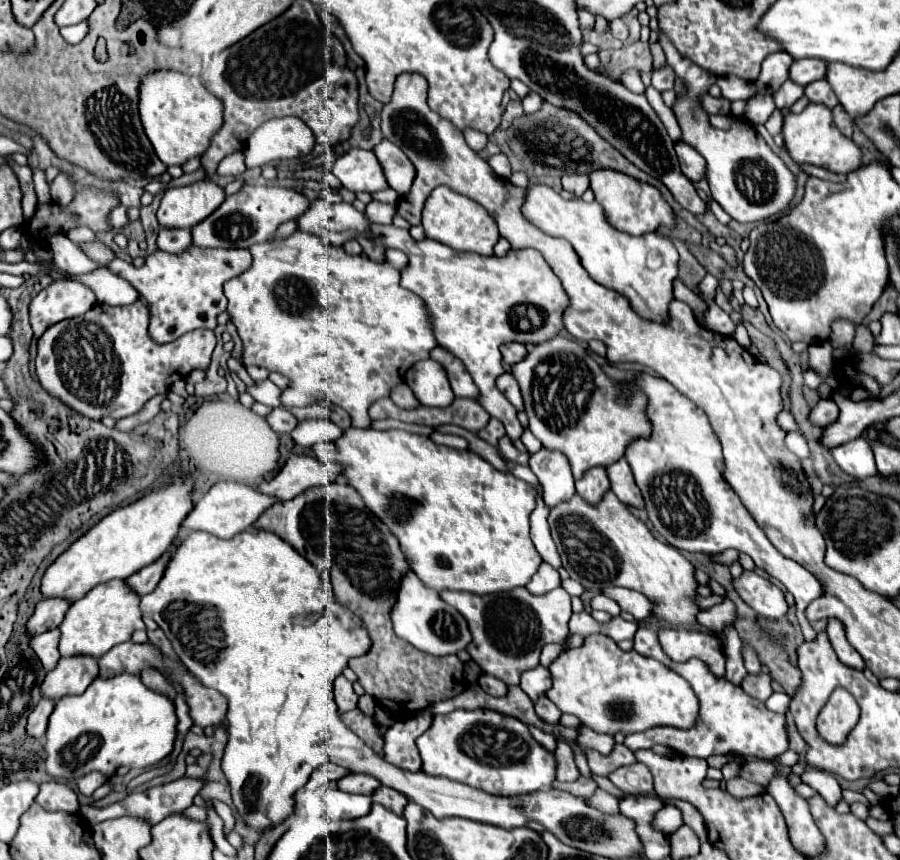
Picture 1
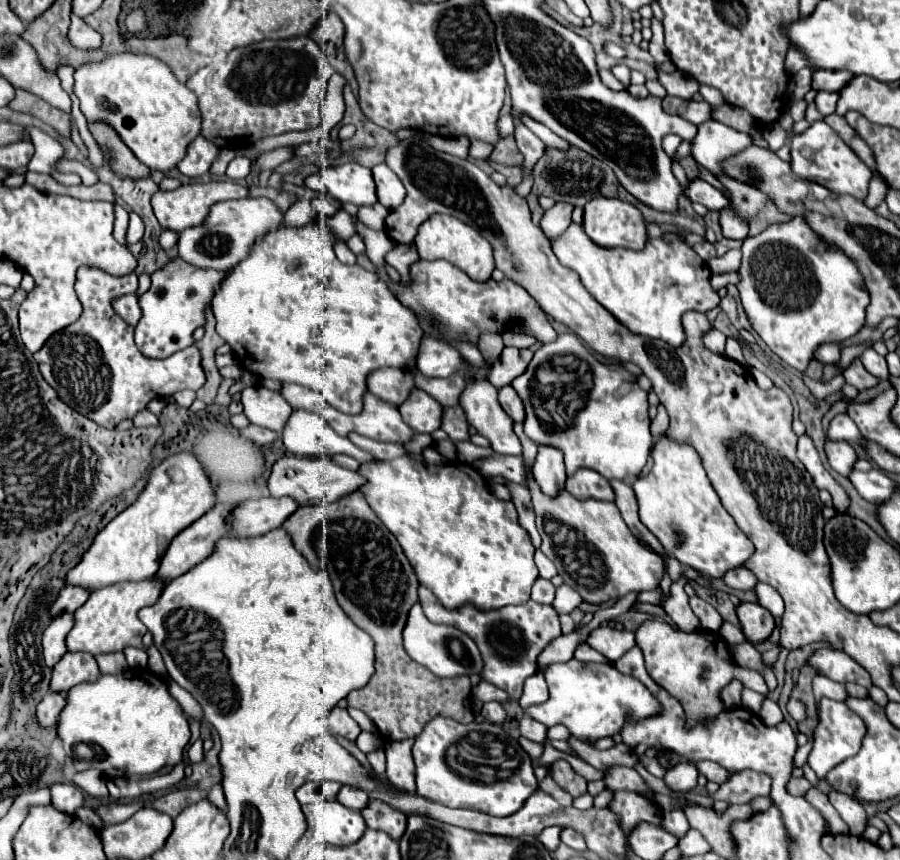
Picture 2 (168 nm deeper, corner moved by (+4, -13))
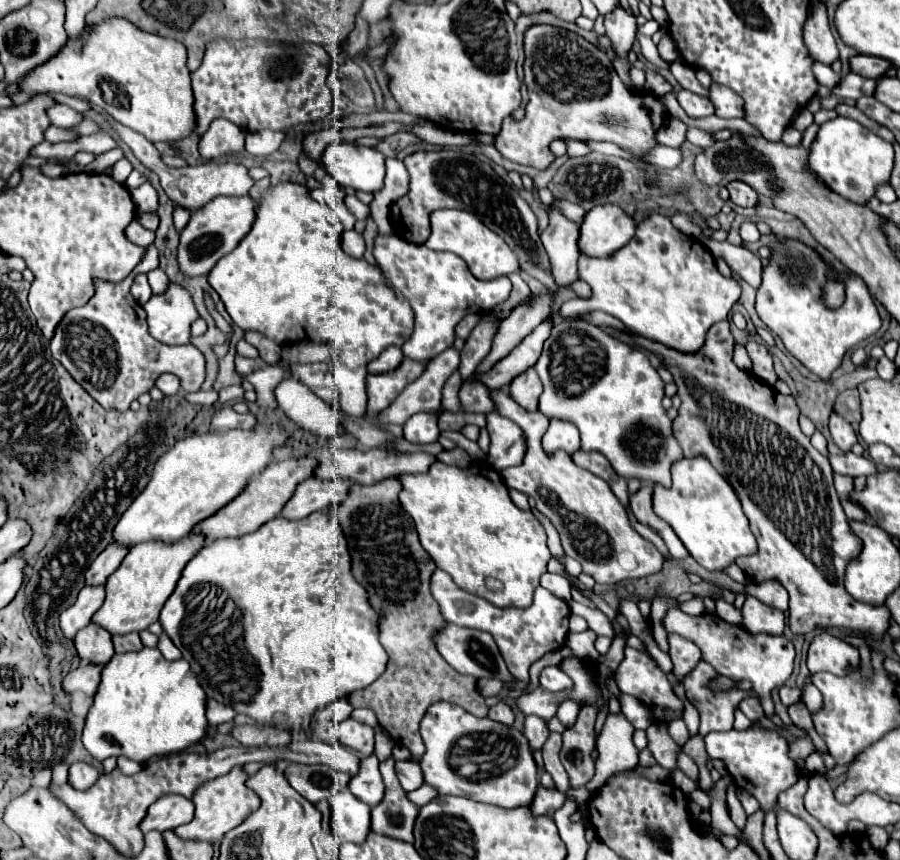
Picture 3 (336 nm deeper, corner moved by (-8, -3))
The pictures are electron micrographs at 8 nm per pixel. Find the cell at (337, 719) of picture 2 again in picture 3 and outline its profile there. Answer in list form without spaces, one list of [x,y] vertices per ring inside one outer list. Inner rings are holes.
[[[352,717],[342,721],[338,725],[340,729],[340,741],[352,749],[356,749],[362,755],[370,755],[374,751],[374,729],[370,725],[364,725]]]

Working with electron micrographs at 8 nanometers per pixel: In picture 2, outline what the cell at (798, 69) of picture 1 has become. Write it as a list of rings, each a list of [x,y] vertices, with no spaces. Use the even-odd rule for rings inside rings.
[[[816,71],[812,75],[812,87],[818,91],[840,91],[852,77],[850,71]]]

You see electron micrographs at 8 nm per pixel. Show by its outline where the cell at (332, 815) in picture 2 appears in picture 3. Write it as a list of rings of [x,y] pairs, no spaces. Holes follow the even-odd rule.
[[[342,789],[330,797],[332,833],[340,841],[362,843],[370,831],[370,805],[358,801],[348,789]]]

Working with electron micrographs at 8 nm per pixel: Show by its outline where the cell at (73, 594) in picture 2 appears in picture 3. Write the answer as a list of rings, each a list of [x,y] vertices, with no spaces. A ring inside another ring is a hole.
[[[110,543],[96,559],[94,563],[88,567],[86,575],[84,575],[84,583],[86,585],[106,585],[106,579],[118,569],[118,565],[122,563],[122,559],[126,557],[128,549],[126,547],[120,547],[120,545],[114,545]]]

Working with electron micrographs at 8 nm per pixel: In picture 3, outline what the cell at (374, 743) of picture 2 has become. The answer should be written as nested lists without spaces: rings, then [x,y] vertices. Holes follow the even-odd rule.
[[[373,753],[366,759],[362,759],[362,769],[358,775],[354,775],[348,783],[348,789],[368,805],[378,805],[384,797],[384,783],[380,777],[379,760]]]

